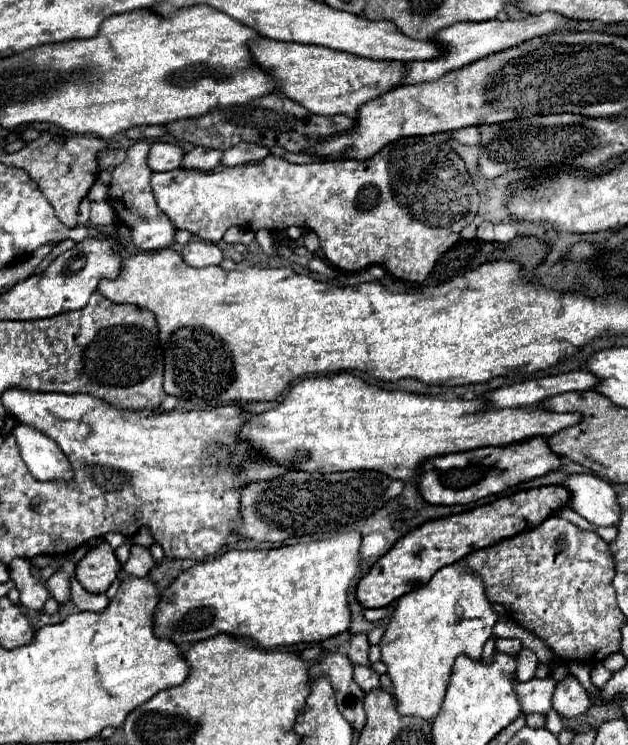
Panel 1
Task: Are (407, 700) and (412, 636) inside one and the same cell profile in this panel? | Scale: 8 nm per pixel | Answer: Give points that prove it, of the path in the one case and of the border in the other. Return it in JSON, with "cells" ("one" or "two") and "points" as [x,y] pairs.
{"cells":"one","points":[[416,668]]}

